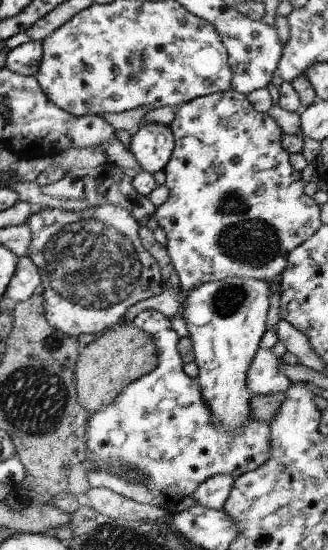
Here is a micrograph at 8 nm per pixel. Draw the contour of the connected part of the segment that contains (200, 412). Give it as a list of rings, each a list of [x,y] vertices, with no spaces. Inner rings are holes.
[[[151,308],[141,311],[132,321],[140,329],[144,329],[155,338],[159,361],[156,367],[147,375],[141,376],[135,382],[128,384],[116,400],[89,416],[85,426],[85,436],[89,462],[93,469],[88,473],[91,487],[105,487],[121,496],[136,500],[139,503],[152,504],[171,512],[176,512],[176,506],[183,499],[193,495],[197,487],[212,476],[233,476],[234,479],[246,472],[259,468],[269,458],[269,436],[271,435],[270,423],[247,422],[239,428],[237,434],[221,432],[211,424],[209,409],[205,406],[203,393],[198,379],[190,377],[184,371],[177,343],[180,337],[171,326],[171,320],[161,312]],[[109,462],[117,462],[119,466],[127,466],[132,470],[139,470],[143,474],[143,482],[133,480],[133,484],[123,484],[123,478],[109,476]]]

